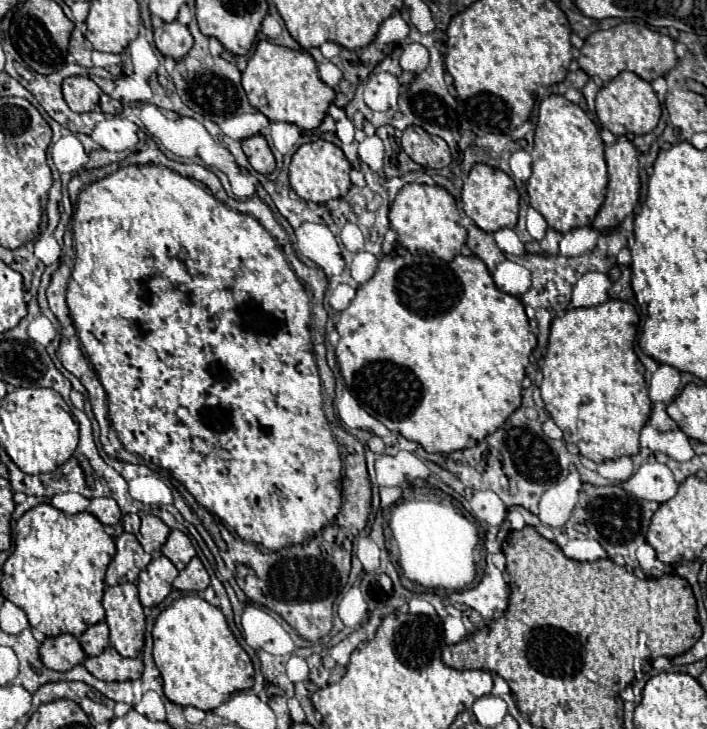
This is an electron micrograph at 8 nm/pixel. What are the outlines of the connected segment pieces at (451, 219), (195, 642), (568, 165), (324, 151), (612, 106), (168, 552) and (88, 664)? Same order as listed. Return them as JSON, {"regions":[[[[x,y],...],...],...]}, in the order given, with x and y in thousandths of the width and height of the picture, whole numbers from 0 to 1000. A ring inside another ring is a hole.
{"regions":[[[[577,251],[552,281],[552,309],[563,320],[566,336],[583,350],[611,347],[625,358],[639,358],[659,333],[659,314],[651,309],[651,289],[642,270],[622,254]]],[[[260,816],[243,833],[235,833],[215,863],[218,907],[232,931],[232,953],[255,970],[280,970],[300,975],[334,948],[359,940],[359,915],[351,896],[339,888],[314,838],[280,816]]],[[[778,130],[764,141],[752,218],[752,243],[744,251],[750,284],[764,289],[775,309],[792,320],[835,309],[860,251],[854,196],[840,166],[798,130]]],[[[444,193],[444,196],[433,196],[424,199],[421,207],[413,215],[410,224],[410,257],[419,262],[419,267],[424,273],[430,273],[433,278],[461,278],[467,273],[481,273],[492,265],[492,259],[498,257],[495,251],[495,224],[487,215],[487,210],[464,196],[464,193]]],[[[880,97],[868,111],[863,111],[857,119],[851,119],[843,130],[843,158],[854,177],[874,188],[885,185],[911,185],[919,182],[934,163],[934,141],[922,122],[922,117],[902,103],[891,97]]],[[[243,728],[238,742],[229,748],[226,756],[249,775],[252,783],[257,783],[266,775],[266,770],[277,761],[269,739],[257,728]]],[[[150,888],[139,901],[122,901],[119,915],[141,934],[184,934],[195,931],[204,920],[198,901],[170,901],[161,888]]]]}

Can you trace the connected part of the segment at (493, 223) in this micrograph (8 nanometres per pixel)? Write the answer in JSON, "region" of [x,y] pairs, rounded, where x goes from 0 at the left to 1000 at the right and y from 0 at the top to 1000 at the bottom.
{"region":[[[670,226],[653,257],[653,287],[656,292],[687,320],[704,314],[727,314],[733,306],[733,262],[727,248],[707,232],[690,226]]]}

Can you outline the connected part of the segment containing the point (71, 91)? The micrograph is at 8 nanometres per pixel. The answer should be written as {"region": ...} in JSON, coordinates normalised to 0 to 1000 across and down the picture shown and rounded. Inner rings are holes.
{"region":[[[116,103],[93,106],[88,114],[88,125],[91,125],[91,139],[107,155],[133,152],[141,136],[141,119],[127,106]]]}

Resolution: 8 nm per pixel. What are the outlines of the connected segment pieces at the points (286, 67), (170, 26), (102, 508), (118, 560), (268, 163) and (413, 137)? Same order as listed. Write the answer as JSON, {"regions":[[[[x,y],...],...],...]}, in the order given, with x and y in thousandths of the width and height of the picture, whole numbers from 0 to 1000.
{"regions":[[[[368,56],[342,100],[342,119],[359,150],[385,169],[413,169],[424,177],[447,177],[472,139],[472,122],[464,119],[447,95],[447,84],[433,70],[413,70],[382,56]]],[[[252,29],[229,32],[226,37],[221,37],[218,56],[221,56],[221,67],[232,78],[243,78],[246,84],[255,84],[257,78],[263,78],[263,73],[272,67],[272,59],[274,59],[269,43]]],[[[158,682],[127,684],[124,704],[139,709],[139,715],[144,720],[164,720],[173,712],[173,704],[170,704],[170,698],[167,698],[167,693],[164,693],[164,687]]],[[[173,731],[164,737],[164,761],[153,775],[147,800],[153,805],[173,802],[173,800],[190,800],[201,781],[215,770],[215,761],[209,761],[201,748],[195,745],[192,734]]],[[[359,185],[354,191],[342,193],[342,204],[354,221],[354,226],[371,237],[371,240],[382,240],[390,232],[390,221],[388,213],[376,196],[376,191],[371,185]]],[[[583,171],[571,180],[569,204],[583,221],[588,221],[591,226],[605,229],[605,232],[625,232],[625,229],[636,226],[636,221],[639,221],[631,193],[603,182],[597,174],[588,174],[588,171]]]]}

